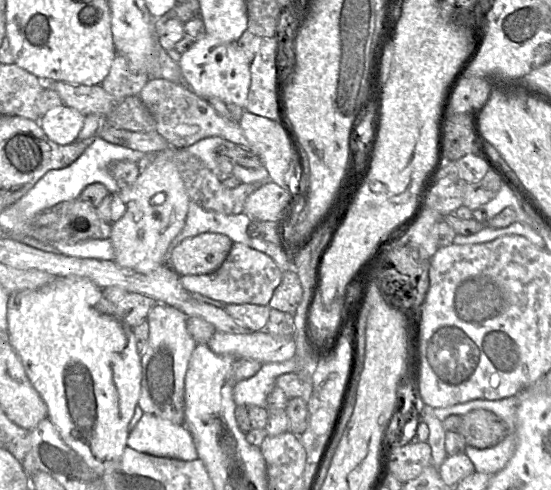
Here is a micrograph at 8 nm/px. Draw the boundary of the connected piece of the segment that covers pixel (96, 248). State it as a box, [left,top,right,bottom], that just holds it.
[46,239,115,261]

